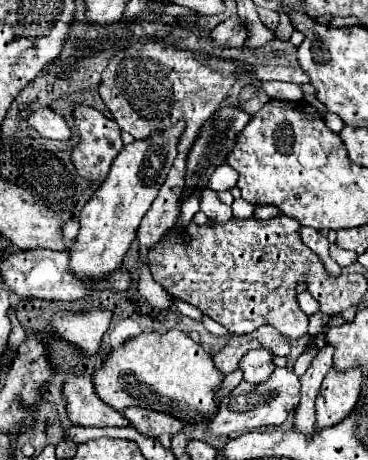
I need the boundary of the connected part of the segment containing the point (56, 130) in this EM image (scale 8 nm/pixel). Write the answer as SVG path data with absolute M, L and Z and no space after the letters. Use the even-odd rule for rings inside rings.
M38 109L28 117L28 125L34 127L42 137L56 141L70 141L72 133L66 119L50 109Z

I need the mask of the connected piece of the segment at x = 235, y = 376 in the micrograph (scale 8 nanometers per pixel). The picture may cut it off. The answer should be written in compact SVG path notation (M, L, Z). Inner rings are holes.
M238 369L238 371L232 371L232 373L224 379L224 383L222 383L220 391L216 393L217 404L220 403L220 399L224 399L224 395L228 395L228 393L230 393L230 391L232 391L240 381L242 381L242 375L244 375L244 373L242 373L242 369Z

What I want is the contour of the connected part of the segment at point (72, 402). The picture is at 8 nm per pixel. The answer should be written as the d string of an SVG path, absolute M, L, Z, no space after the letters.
M72 375L64 385L68 415L80 427L128 427L128 419L120 411L112 411L94 389L90 377Z

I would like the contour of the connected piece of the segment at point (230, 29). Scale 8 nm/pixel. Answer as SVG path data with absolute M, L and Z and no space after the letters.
M238 15L228 17L218 27L212 29L212 39L220 45L226 45L226 47L242 47L246 37L248 37L246 25Z

